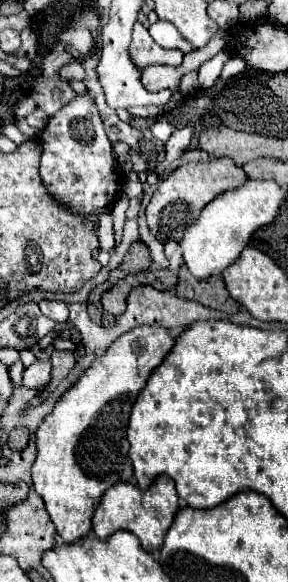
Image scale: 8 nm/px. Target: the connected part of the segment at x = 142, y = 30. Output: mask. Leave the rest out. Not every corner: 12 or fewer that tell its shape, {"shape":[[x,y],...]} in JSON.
{"shape":[[140,23],[130,43],[138,69],[180,67],[180,49],[162,49]]}

